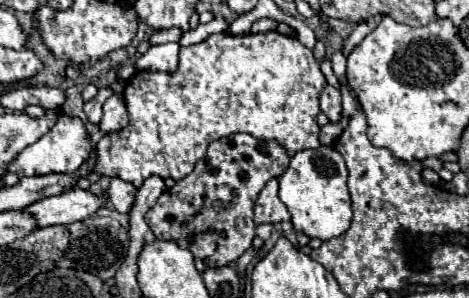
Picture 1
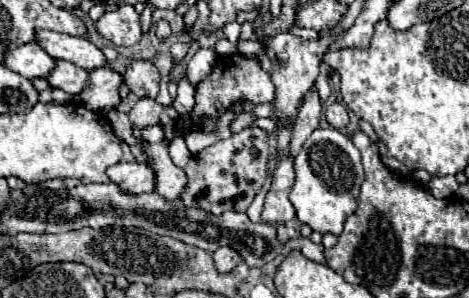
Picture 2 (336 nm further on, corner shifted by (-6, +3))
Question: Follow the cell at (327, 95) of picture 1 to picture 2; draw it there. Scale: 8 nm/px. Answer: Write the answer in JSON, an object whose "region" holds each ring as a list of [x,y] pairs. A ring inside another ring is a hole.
{"region":[[[334,102],[334,104],[330,104],[326,108],[326,120],[330,122],[330,126],[334,126],[334,128],[340,130],[340,128],[348,126],[348,110],[342,104]]]}

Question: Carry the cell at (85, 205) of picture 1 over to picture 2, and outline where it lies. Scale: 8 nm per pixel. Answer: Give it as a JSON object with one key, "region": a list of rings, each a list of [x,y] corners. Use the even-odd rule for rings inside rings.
{"region":[[[120,162],[108,170],[108,176],[128,194],[154,192],[154,170],[146,162]]]}

